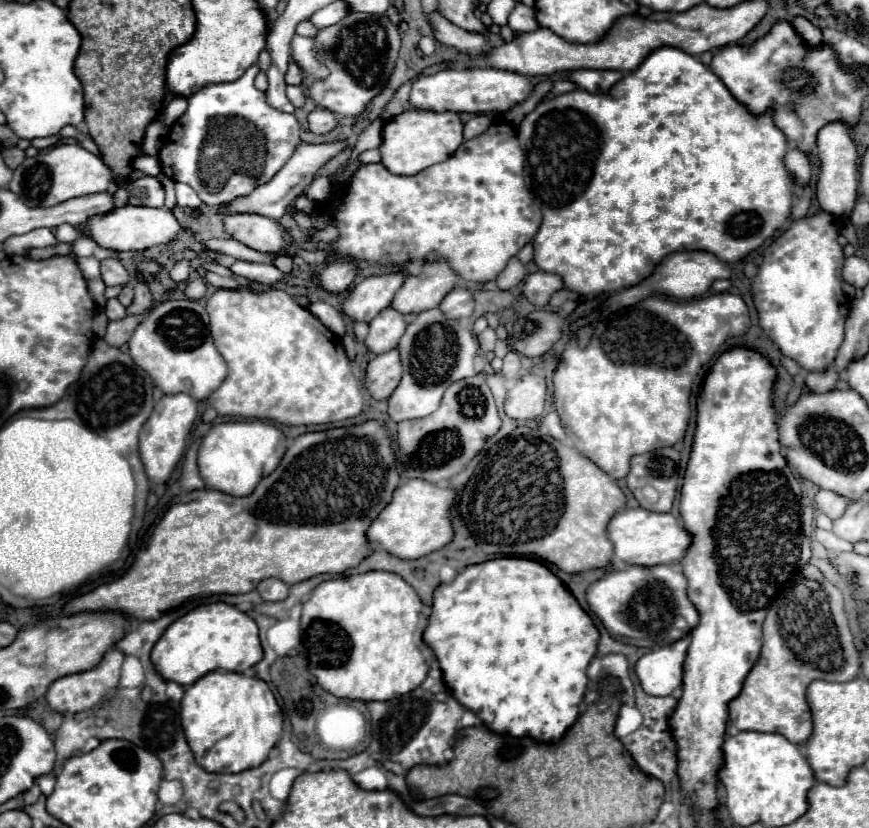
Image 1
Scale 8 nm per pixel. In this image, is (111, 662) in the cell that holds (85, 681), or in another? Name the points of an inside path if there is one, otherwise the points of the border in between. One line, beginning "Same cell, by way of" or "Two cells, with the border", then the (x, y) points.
Same cell, by way of (100, 677)

